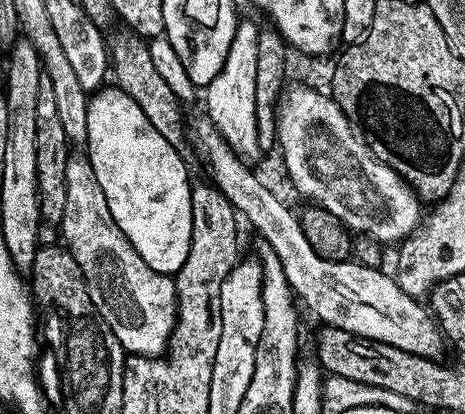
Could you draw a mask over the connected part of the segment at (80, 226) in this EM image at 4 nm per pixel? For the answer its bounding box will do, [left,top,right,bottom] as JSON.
[58,154,176,356]

